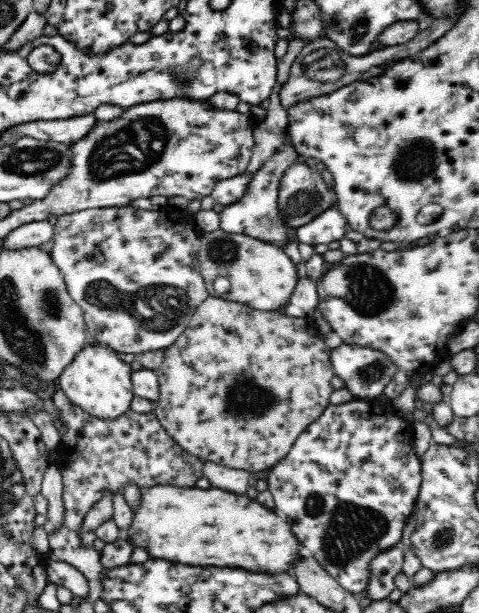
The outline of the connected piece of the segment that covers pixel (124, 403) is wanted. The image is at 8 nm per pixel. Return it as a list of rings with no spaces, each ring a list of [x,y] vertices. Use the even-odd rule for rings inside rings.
[[[87,344],[57,380],[57,388],[61,388],[71,403],[91,417],[117,419],[131,408],[134,392],[130,376],[133,370],[129,364],[121,362],[116,353],[99,344]]]

